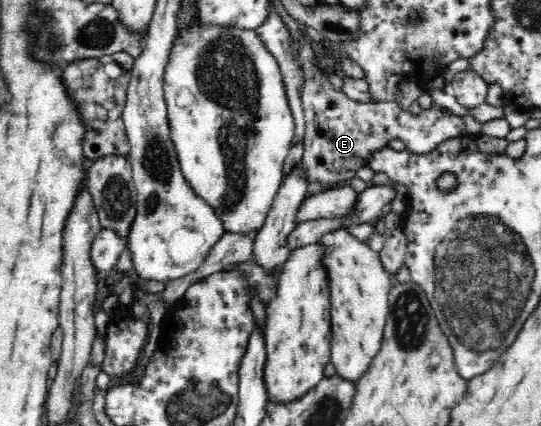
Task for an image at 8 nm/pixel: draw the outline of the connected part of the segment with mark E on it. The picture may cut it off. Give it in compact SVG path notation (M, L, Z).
M302 30L296 31L296 40L299 40L299 54L308 77L302 91L305 116L303 153L297 166L307 184L320 184L326 190L332 184L354 178L357 170L366 166L365 157L369 153L394 139L403 141L406 149L412 152L423 153L436 148L444 140L466 134L462 117L436 106L412 114L395 101L360 104L350 100L338 92L331 85L333 79L316 66L313 44Z

